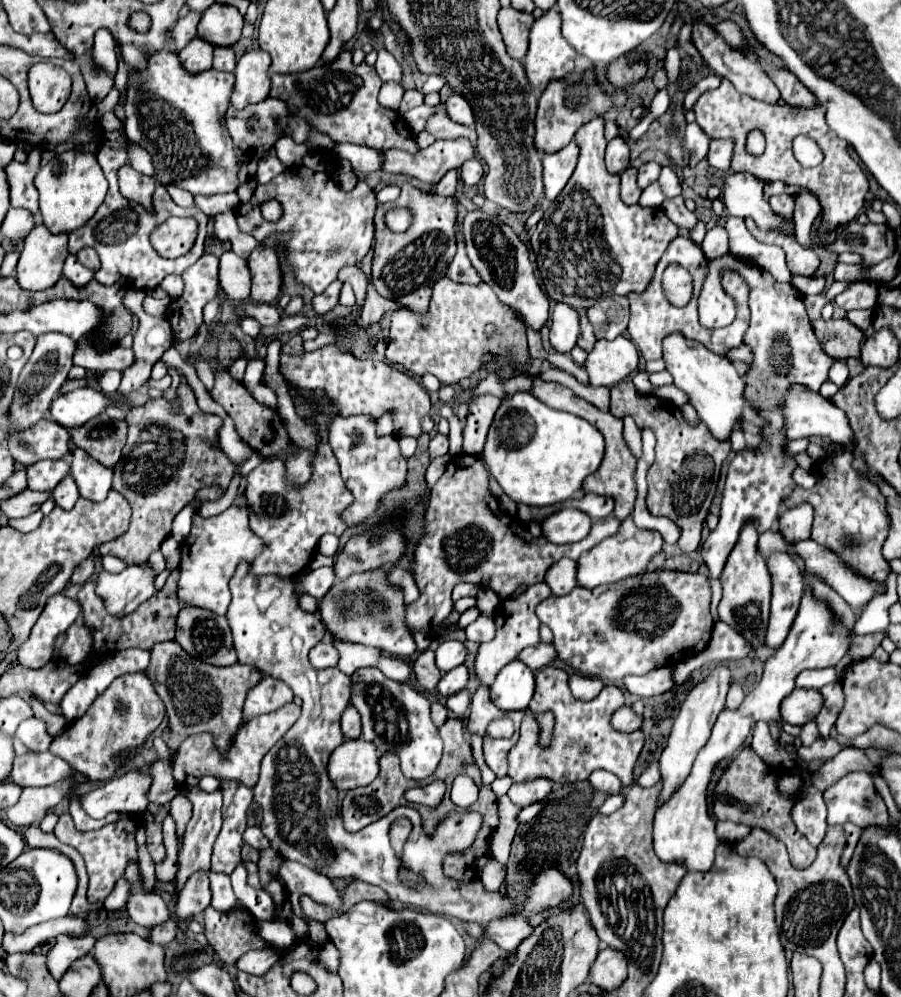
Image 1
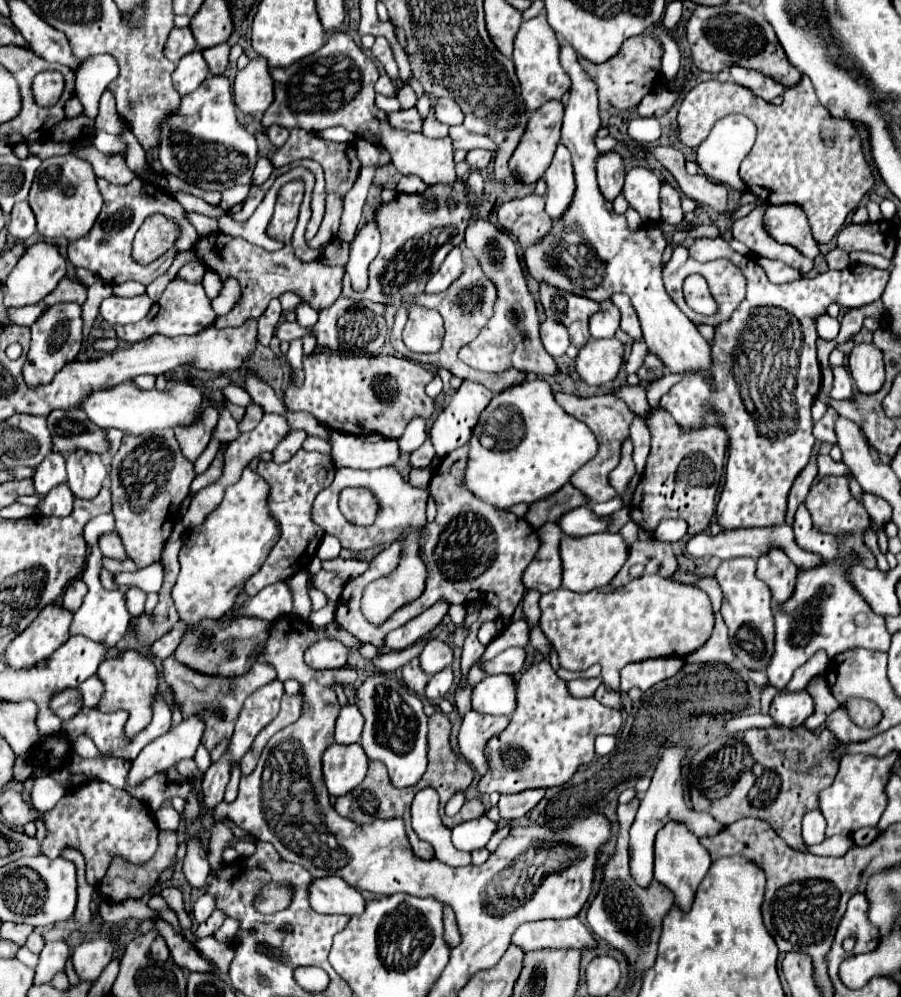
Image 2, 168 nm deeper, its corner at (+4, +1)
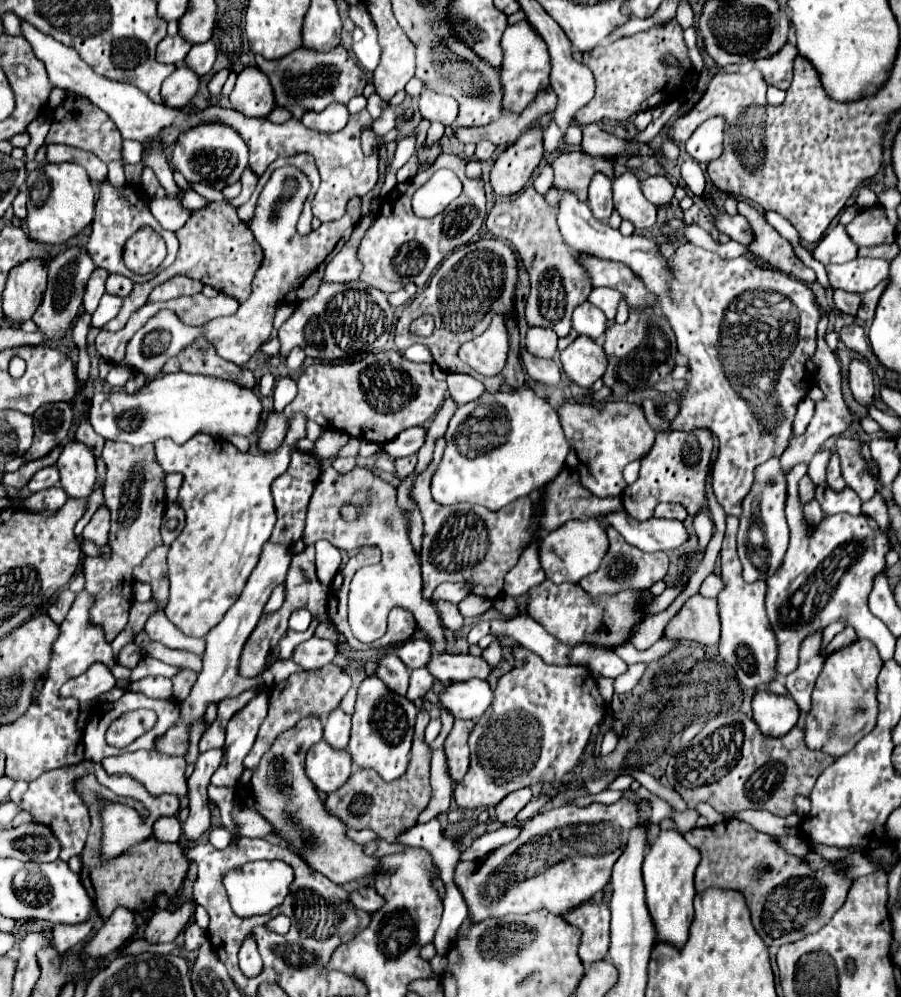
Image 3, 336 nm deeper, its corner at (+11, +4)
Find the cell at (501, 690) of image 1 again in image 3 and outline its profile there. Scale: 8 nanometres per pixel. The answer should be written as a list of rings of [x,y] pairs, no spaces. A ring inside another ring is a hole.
[[[468,679],[448,685],[440,693],[440,701],[456,719],[480,719],[492,705],[494,691],[484,679]]]

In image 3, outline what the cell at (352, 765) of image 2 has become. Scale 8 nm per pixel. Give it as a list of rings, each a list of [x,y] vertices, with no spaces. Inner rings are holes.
[[[324,739],[310,747],[306,757],[306,775],[322,793],[332,793],[350,777],[352,755],[346,749],[334,749]]]

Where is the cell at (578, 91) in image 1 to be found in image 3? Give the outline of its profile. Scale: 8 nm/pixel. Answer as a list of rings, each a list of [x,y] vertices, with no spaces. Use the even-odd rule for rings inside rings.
[[[532,125],[520,135],[516,143],[512,143],[504,153],[500,153],[490,173],[494,193],[514,195],[528,183],[544,155],[542,137],[544,129],[540,125]]]

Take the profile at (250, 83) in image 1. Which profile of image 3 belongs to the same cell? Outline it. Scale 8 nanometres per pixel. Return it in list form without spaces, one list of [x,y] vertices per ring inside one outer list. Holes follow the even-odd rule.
[[[258,67],[242,69],[230,93],[230,103],[246,117],[266,117],[274,109],[274,95],[266,73]]]

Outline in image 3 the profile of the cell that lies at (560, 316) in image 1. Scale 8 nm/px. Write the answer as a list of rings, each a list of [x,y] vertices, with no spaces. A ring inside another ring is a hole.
[[[530,327],[526,333],[526,349],[536,357],[552,359],[556,353],[556,341],[558,335],[546,327]]]

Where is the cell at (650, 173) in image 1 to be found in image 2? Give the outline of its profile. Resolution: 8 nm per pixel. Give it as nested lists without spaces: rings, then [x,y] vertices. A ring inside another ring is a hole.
[[[633,168],[625,176],[623,196],[645,224],[659,224],[659,188],[661,180],[649,168]]]

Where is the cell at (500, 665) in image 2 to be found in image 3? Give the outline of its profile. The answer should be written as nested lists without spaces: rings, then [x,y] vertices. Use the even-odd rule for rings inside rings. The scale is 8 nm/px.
[[[436,655],[428,663],[428,671],[438,681],[468,681],[468,679],[486,679],[492,673],[492,665],[484,657],[474,655]]]

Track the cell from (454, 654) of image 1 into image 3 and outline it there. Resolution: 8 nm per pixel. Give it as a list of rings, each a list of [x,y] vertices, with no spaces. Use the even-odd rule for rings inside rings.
[[[414,637],[414,639],[408,639],[404,643],[404,647],[398,649],[398,657],[404,661],[404,665],[408,669],[418,669],[418,667],[426,667],[430,663],[432,649],[426,639]]]

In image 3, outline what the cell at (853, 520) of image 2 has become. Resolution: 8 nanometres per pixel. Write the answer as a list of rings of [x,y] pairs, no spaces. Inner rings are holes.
[[[832,455],[830,463],[828,463],[828,477],[826,477],[828,485],[840,493],[844,489],[844,479],[842,479],[842,473],[840,473],[840,459],[836,455]]]

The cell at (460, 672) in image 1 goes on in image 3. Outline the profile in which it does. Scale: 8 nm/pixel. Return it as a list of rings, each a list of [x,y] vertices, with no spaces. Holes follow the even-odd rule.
[[[424,667],[424,669],[416,669],[416,671],[412,671],[412,675],[410,675],[410,687],[408,687],[406,697],[408,697],[410,701],[414,701],[414,699],[418,699],[418,697],[424,697],[424,695],[432,689],[432,685],[434,685],[432,673],[430,673],[426,667]]]

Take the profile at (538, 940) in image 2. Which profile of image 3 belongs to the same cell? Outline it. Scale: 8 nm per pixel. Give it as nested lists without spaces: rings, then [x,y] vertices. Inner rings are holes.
[[[584,903],[564,915],[566,923],[582,931],[578,957],[584,965],[600,961],[608,953],[610,941],[610,909],[606,905]]]

